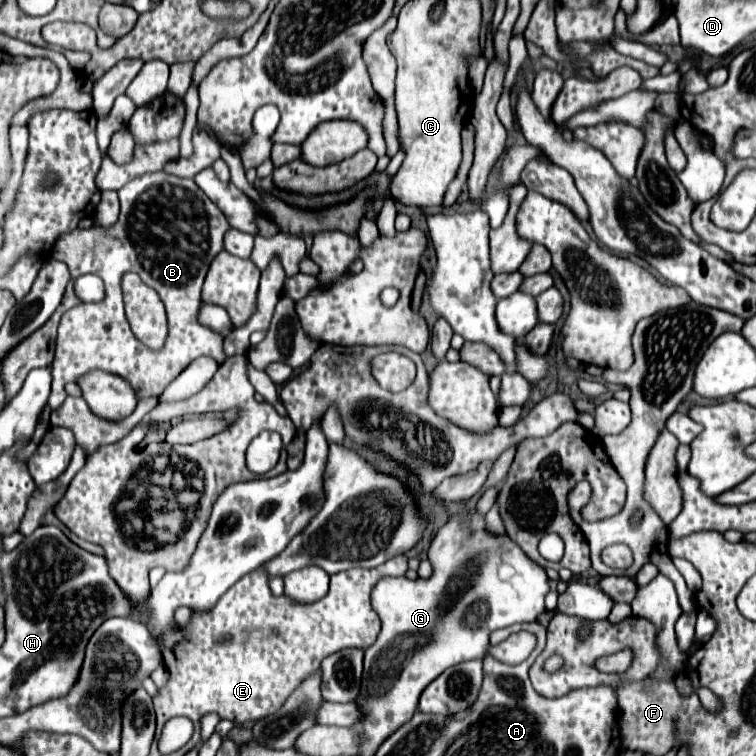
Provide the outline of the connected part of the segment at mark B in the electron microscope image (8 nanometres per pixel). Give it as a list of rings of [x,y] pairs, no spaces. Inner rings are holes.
[[[147,172],[137,176],[119,188],[117,194],[121,214],[113,230],[75,228],[59,236],[53,244],[51,256],[65,262],[71,276],[97,274],[105,282],[107,296],[103,302],[89,302],[71,308],[61,318],[57,354],[53,362],[53,386],[47,400],[51,410],[61,406],[67,398],[65,384],[77,382],[91,370],[123,376],[127,382],[137,386],[139,398],[145,398],[161,394],[165,386],[199,356],[225,360],[221,354],[223,336],[199,322],[199,310],[203,304],[201,286],[207,268],[223,250],[223,238],[227,230],[231,230],[227,218],[193,180],[165,172]],[[117,238],[123,244],[115,244],[117,250],[113,250],[113,240]],[[127,272],[139,274],[147,286],[155,288],[167,308],[171,336],[167,338],[167,346],[157,354],[145,350],[127,324],[121,290],[121,280]]]

